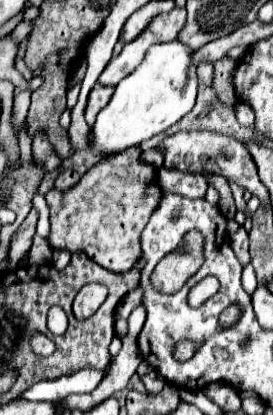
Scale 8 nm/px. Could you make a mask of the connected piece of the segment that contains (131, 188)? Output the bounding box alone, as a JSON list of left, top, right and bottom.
[45,149,163,273]

